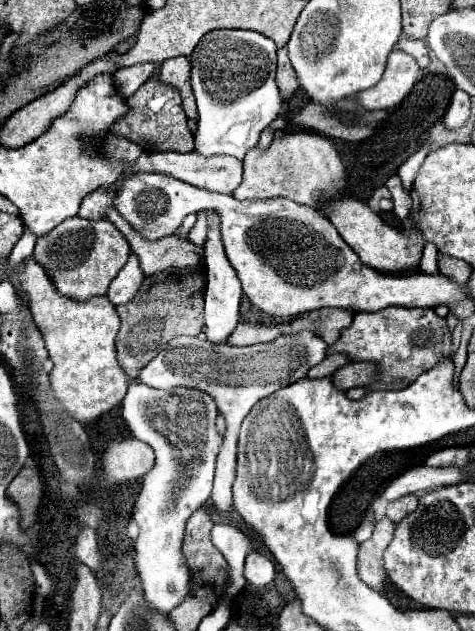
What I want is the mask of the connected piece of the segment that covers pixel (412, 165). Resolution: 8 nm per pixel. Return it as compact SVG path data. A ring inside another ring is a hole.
M421 147L417 153L413 153L413 155L399 167L397 175L401 177L401 183L403 183L405 191L411 191L411 185L413 185L413 181L415 181L415 177L417 177L417 171L421 169L427 153L429 153L429 149L427 149L427 147Z

